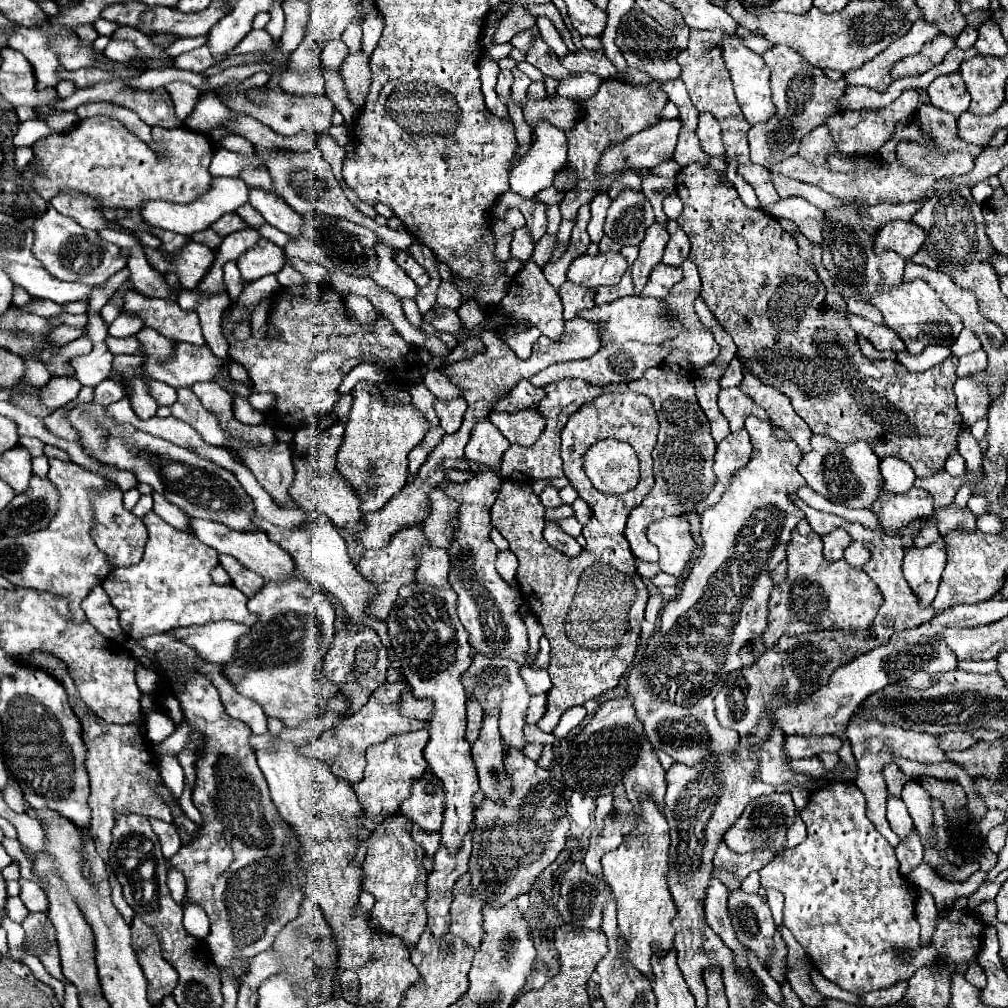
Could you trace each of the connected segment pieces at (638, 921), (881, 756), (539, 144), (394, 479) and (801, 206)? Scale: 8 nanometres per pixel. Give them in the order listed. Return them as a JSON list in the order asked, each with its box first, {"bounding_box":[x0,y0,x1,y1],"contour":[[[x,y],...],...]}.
[{"bounding_box":[602,799,676,981],"contour":[[[642,799],[640,805],[642,813],[640,817],[636,815],[636,827],[624,837],[618,849],[602,857],[602,869],[604,869],[604,879],[610,885],[616,899],[618,931],[626,943],[622,959],[634,965],[644,977],[652,981],[654,979],[652,963],[656,959],[654,943],[660,947],[660,957],[664,957],[672,949],[672,937],[674,937],[672,919],[676,913],[676,905],[666,885],[668,845],[670,845],[668,823],[654,801]]]},{"bounding_box":[846,711,946,847],"contour":[[[858,711],[858,713],[854,713],[850,717],[846,737],[850,739],[852,753],[854,753],[856,763],[858,763],[858,775],[856,775],[854,783],[858,785],[858,789],[864,793],[864,797],[868,801],[866,815],[874,823],[876,831],[882,837],[886,837],[886,841],[892,847],[896,847],[900,839],[886,821],[886,797],[888,797],[888,793],[886,793],[886,783],[882,779],[882,767],[886,763],[892,763],[892,759],[896,755],[912,759],[912,761],[920,761],[920,763],[938,763],[938,761],[946,761],[946,751],[940,749],[940,741],[938,741],[936,735],[918,733],[918,731],[906,731],[906,729],[900,729],[896,725],[886,725],[886,723],[882,723],[878,719],[866,719],[862,711]]]},{"bounding_box":[510,121,566,199],"contour":[[[540,121],[534,131],[534,141],[526,155],[518,161],[518,165],[510,173],[510,189],[516,195],[522,195],[524,199],[532,199],[538,191],[550,187],[556,179],[556,175],[566,167],[566,135],[564,131],[552,127],[546,121]]]},{"bounding_box":[336,381,430,513],"contour":[[[370,381],[356,383],[352,395],[354,403],[342,445],[336,453],[336,469],[350,485],[354,485],[354,491],[360,497],[360,511],[368,513],[382,509],[390,497],[406,485],[408,453],[422,441],[422,435],[430,425],[412,405],[384,405],[380,391]]]},{"bounding_box":[768,197,824,245],"contour":[[[788,197],[788,199],[780,199],[774,207],[770,207],[768,211],[774,217],[784,217],[790,219],[798,225],[800,233],[804,237],[808,237],[814,245],[818,245],[822,241],[822,225],[824,225],[824,213],[820,209],[816,209],[814,205],[810,205],[806,199],[802,197]]]}]

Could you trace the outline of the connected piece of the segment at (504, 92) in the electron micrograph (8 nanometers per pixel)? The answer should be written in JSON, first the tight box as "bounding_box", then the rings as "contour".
{"bounding_box":[496,71,512,103],"contour":[[[500,71],[498,83],[496,83],[496,93],[502,97],[502,103],[508,103],[510,99],[510,85],[512,85],[512,71]]]}

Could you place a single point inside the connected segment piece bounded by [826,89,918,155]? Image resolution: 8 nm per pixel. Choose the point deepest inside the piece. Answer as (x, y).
(865, 131)

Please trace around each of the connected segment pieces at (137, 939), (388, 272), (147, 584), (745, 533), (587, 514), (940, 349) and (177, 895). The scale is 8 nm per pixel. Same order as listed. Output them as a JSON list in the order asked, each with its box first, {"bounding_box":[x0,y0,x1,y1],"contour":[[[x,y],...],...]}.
[{"bounding_box":[132,915,178,1005],"contour":[[[134,915],[132,929],[134,929],[134,951],[138,953],[138,963],[142,965],[142,971],[146,973],[150,985],[150,1001],[158,1005],[162,997],[174,991],[178,983],[178,973],[168,961],[164,961],[160,953],[158,935],[150,925],[146,925],[138,915]]]},{"bounding_box":[370,243,418,299],"contour":[[[380,243],[376,245],[376,255],[378,255],[378,269],[374,273],[370,273],[370,277],[380,285],[390,289],[398,299],[414,299],[418,295],[418,287],[414,285],[414,281],[410,281],[410,277],[406,277],[406,273],[402,273],[402,269],[398,269],[398,265],[394,265],[394,249]]]},{"bounding_box":[102,511,258,639],"contour":[[[154,511],[144,515],[142,521],[146,521],[148,527],[148,543],[142,561],[130,567],[116,567],[102,583],[130,637],[142,639],[162,631],[222,619],[248,627],[258,621],[258,615],[246,609],[248,597],[242,591],[232,585],[218,585],[210,579],[210,571],[218,565],[218,553],[214,549],[202,545],[194,535],[174,529]]]},{"bounding_box":[628,415,806,765],"contour":[[[750,415],[746,431],[752,441],[752,457],[746,467],[730,477],[722,499],[702,513],[702,541],[704,549],[694,559],[694,567],[680,589],[680,595],[666,603],[660,615],[660,631],[648,639],[642,663],[634,665],[628,675],[628,695],[634,697],[638,719],[644,723],[646,737],[654,749],[664,749],[676,763],[698,765],[710,755],[734,755],[738,751],[740,735],[718,723],[714,715],[714,697],[720,691],[726,673],[742,667],[738,649],[750,639],[758,637],[768,625],[768,597],[774,581],[770,571],[784,561],[784,549],[794,527],[804,519],[800,507],[790,499],[806,485],[796,465],[802,459],[802,449],[792,439],[774,435],[774,425],[768,419]]]},{"bounding_box":[572,499,592,525],"contour":[[[576,499],[574,503],[572,503],[572,509],[574,509],[574,517],[582,523],[582,525],[586,525],[586,521],[590,521],[590,517],[592,517],[592,511],[590,511],[590,507],[586,505],[586,501],[584,499]]]},{"bounding_box":[898,345,951,373],"contour":[[[929,345],[920,353],[920,355],[912,355],[906,349],[898,353],[898,361],[910,369],[912,373],[920,373],[920,371],[928,371],[928,369],[942,363],[944,359],[951,355],[949,346],[945,345]]]},{"bounding_box":[168,867,186,905],"contour":[[[168,867],[168,887],[170,887],[172,899],[174,899],[178,905],[182,905],[184,893],[186,893],[186,879],[184,879],[184,875],[182,875],[178,869],[174,869],[174,867]]]}]

